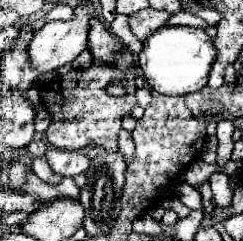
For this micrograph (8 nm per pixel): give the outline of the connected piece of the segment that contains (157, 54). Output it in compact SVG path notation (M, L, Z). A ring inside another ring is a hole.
M167 26L159 28L143 42L137 64L153 90L165 96L185 96L189 92L199 92L207 84L213 60L215 60L213 40L201 28Z

